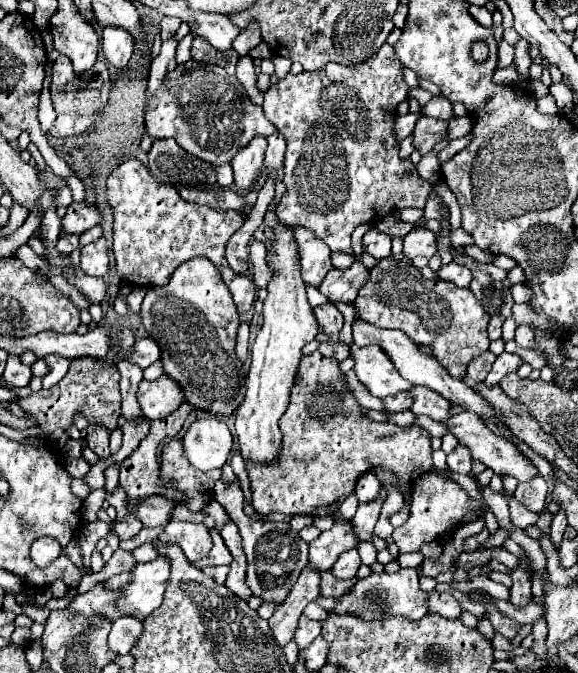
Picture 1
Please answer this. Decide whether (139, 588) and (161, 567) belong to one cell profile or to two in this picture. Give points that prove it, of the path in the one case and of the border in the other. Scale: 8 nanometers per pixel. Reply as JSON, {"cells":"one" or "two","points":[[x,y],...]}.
{"cells":"one","points":[[152,569]]}

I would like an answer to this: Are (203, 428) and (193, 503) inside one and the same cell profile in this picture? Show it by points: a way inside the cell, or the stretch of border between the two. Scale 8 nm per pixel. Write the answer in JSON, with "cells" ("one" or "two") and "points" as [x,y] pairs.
{"cells":"two","points":[[181,437],[183,443],[183,452],[185,452],[187,460],[196,469],[199,469],[200,471],[211,471],[217,468],[221,468]]}

